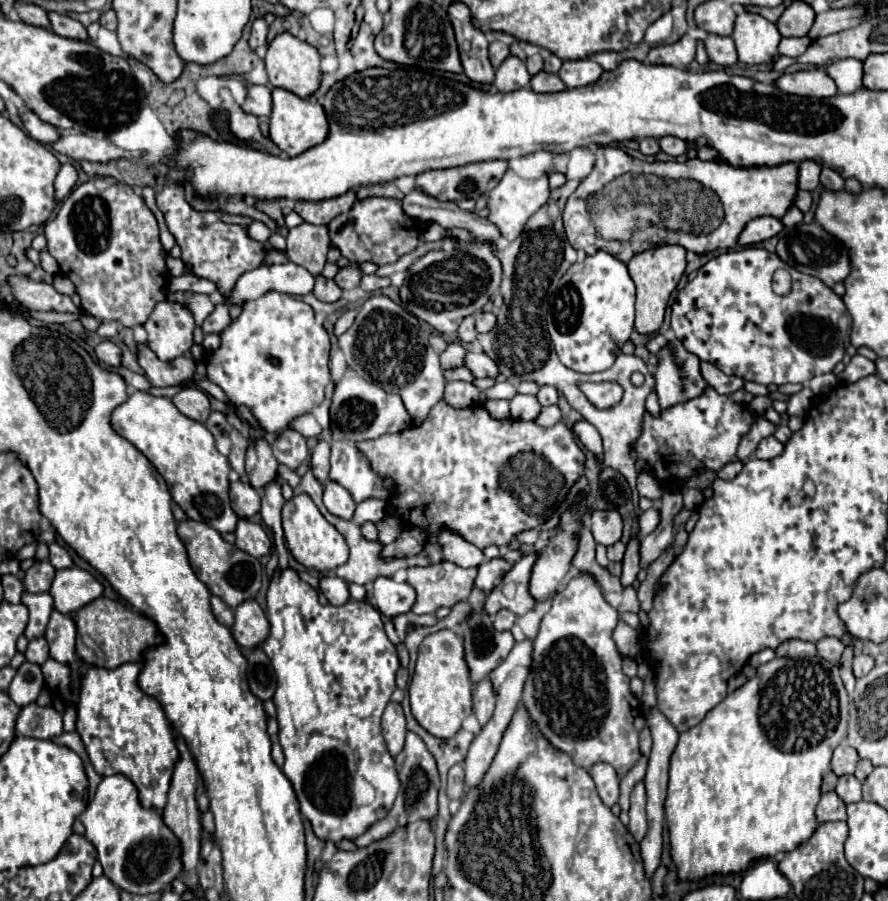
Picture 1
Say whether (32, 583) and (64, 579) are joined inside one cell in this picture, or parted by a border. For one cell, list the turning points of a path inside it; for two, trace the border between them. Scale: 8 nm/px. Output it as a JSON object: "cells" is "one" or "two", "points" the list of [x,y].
{"cells":"two","points":[[49,591],[51,589],[51,584],[53,583],[55,577],[56,570]]}

